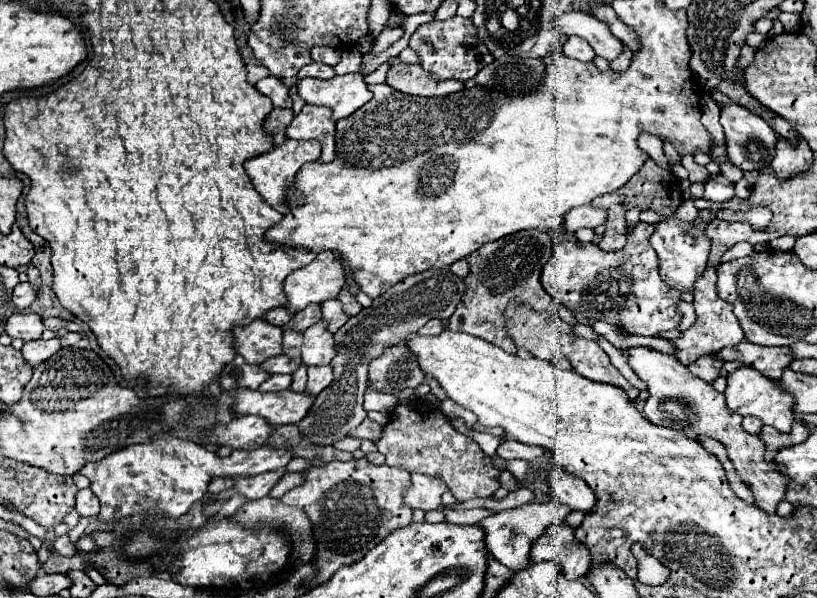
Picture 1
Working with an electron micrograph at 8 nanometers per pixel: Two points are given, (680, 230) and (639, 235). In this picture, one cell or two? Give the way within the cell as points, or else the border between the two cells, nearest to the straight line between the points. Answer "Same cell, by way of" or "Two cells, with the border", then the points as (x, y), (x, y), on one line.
Two cells, with the border (656, 224), (655, 232), (651, 235), (649, 241), (651, 247), (655, 249), (659, 256), (659, 273), (665, 280), (665, 283), (671, 285), (671, 287)

